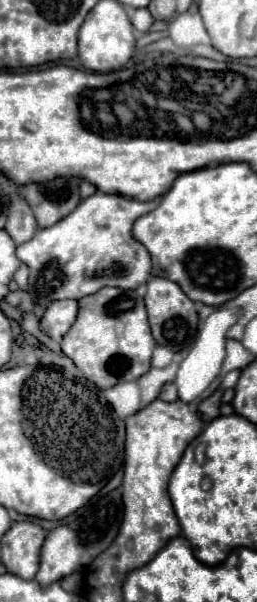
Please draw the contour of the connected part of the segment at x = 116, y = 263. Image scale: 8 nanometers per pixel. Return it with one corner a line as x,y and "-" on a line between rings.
93,193
77,209
47,229
37,229
31,241
17,247
17,257
29,265
29,295
41,307
57,299
81,299
111,285
137,289
151,277
151,255
133,237
133,223
159,203
127,199
123,195

